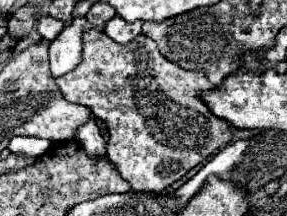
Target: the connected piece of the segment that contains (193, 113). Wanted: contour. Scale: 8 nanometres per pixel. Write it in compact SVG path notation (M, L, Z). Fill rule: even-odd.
M90 28L84 32L82 40L82 62L72 72L56 78L56 84L66 100L88 106L96 118L106 122L110 134L110 140L106 144L108 160L116 166L116 170L132 186L132 190L162 192L194 166L206 162L210 156L232 142L230 124L214 116L200 96L202 92L212 90L212 84L202 72L188 72L168 62L158 52L158 46L144 34L136 36L128 44L118 44L104 32Z

